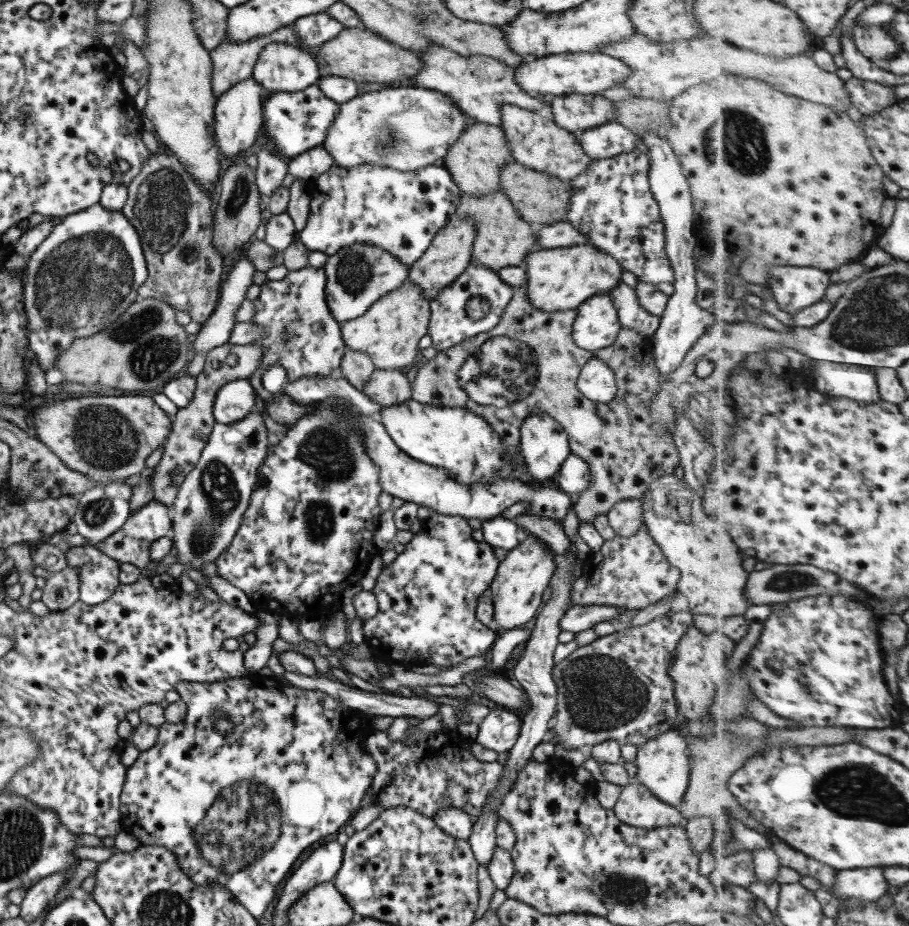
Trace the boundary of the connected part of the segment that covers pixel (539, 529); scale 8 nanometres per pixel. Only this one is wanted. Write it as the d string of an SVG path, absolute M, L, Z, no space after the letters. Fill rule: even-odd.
M530 513L518 514L512 519L517 526L524 528L543 540L553 550L555 556L565 554L569 550L569 539L563 534L563 526L559 520L551 518L539 518Z

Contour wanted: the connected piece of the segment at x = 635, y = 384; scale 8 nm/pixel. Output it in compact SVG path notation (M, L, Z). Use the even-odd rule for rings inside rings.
M522 285L521 287L516 287L512 290L510 301L503 309L503 314L501 315L499 322L491 328L491 330L481 332L466 341L451 347L450 349L437 352L436 357L430 359L429 362L425 362L425 364L421 366L415 376L415 380L411 382L410 400L419 402L420 404L432 405L433 407L459 407L477 414L477 416L485 419L485 421L493 427L493 431L499 435L499 439L501 439L501 443L503 443L503 452L501 452L503 457L513 457L513 454L515 453L515 446L517 446L519 440L520 419L518 422L512 418L509 410L507 409L511 406L511 404L526 400L528 415L545 413L553 417L553 419L560 424L559 427L561 427L561 430L564 430L567 435L570 453L587 462L588 470L590 466L590 472L592 473L593 478L589 480L587 490L585 490L585 492L581 492L577 501L572 505L572 509L574 510L574 513L579 521L587 521L591 523L593 522L593 517L595 517L597 513L606 513L615 504L615 502L641 498L641 496L643 496L643 492L647 490L647 486L651 484L651 480L655 480L655 478L659 478L664 475L671 475L673 473L674 469L678 466L679 458L677 456L677 450L672 440L672 436L669 435L669 430L667 430L667 434L661 434L661 426L659 426L659 424L653 424L653 420L651 420L650 401L656 394L657 389L659 389L658 378L660 376L654 364L654 355L651 350L651 342L649 341L650 338L636 334L634 331L628 330L627 328L623 328L623 326L621 326L621 329L616 336L616 340L609 347L595 352L589 352L587 350L577 348L573 343L571 326L572 320L575 316L576 309L564 311L537 310L537 308L531 306L529 300L527 300L524 286ZM590 359L596 359L603 362L603 364L605 364L613 372L616 394L610 402L605 404L584 400L582 395L579 393L579 389L576 387L576 381L578 375L580 374L580 369L585 365L585 362L588 362Z

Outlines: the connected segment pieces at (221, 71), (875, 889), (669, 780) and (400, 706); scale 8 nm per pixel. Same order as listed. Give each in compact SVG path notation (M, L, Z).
M281 26L273 32L265 34L265 36L257 36L257 38L249 38L247 42L231 42L231 40L223 40L219 43L215 49L209 51L209 56L211 60L212 71L211 71L211 92L213 92L214 98L216 99L220 94L223 94L225 90L229 90L231 86L235 86L237 82L242 80L247 80L247 78L252 76L252 68L257 61L259 51L265 47L265 45L271 42L281 42L293 45L294 47L299 47L303 51L315 56L314 48L307 46L307 44L299 44L297 42L297 34L293 34L293 26Z
M884 867L842 870L834 887L834 895L843 899L847 897L849 902L859 905L885 896L889 885Z
M672 728L663 732L645 744L636 747L634 765L637 768L636 779L638 783L645 786L655 798L672 807L681 804L681 798L685 794L687 782L689 782L689 755L687 743L683 736Z
M283 672L280 675L288 684L291 684L297 688L305 688L307 690L319 690L319 692L323 691L326 694L329 694L331 698L335 698L335 700L341 700L345 706L349 706L351 708L355 708L355 710L359 710L359 714L367 714L369 715L379 715L379 716L391 716L391 718L395 718L396 716L405 716L405 717L415 717L415 718L429 718L429 716L435 716L437 714L437 710L439 710L439 702L435 702L435 700L423 699L423 697L403 697L402 695L395 693L390 694L387 693L376 693L369 692L365 690L361 690L358 687L349 687L347 685L343 685L343 683L339 683L339 681L331 681L328 676L323 674L317 675L305 675L305 674L297 674L297 673L289 673Z

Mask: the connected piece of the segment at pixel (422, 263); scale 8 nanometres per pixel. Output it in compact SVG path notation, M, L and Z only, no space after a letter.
M451 216L445 226L435 233L431 239L431 244L423 251L423 254L411 263L408 267L407 281L415 284L423 298L428 301L439 294L439 290L449 286L470 264L471 247L475 240L475 226L471 218L461 218L461 216Z

